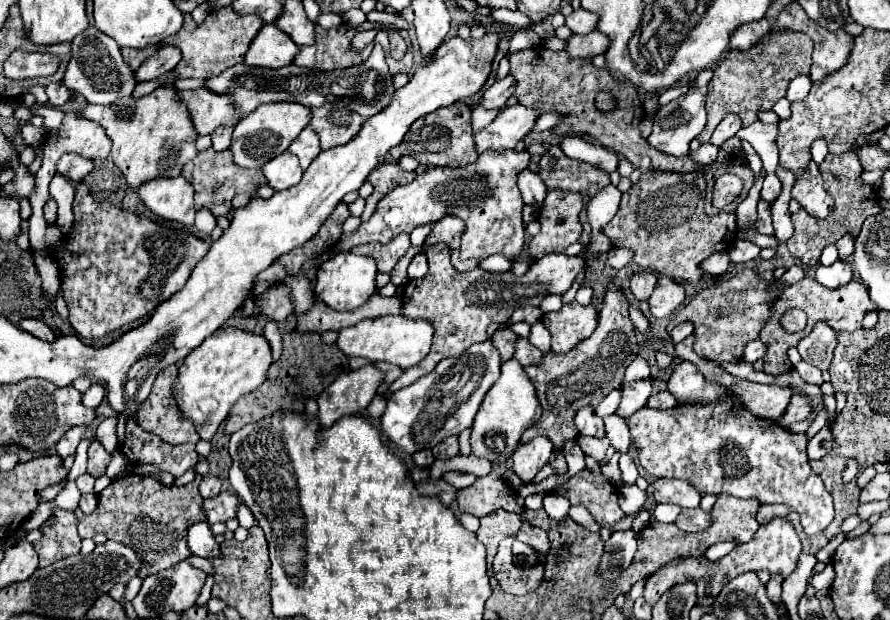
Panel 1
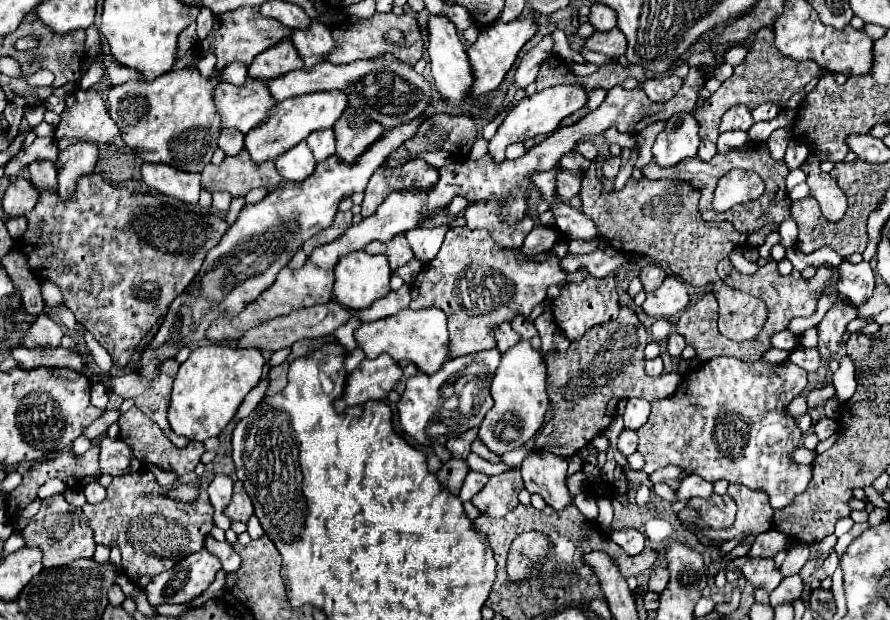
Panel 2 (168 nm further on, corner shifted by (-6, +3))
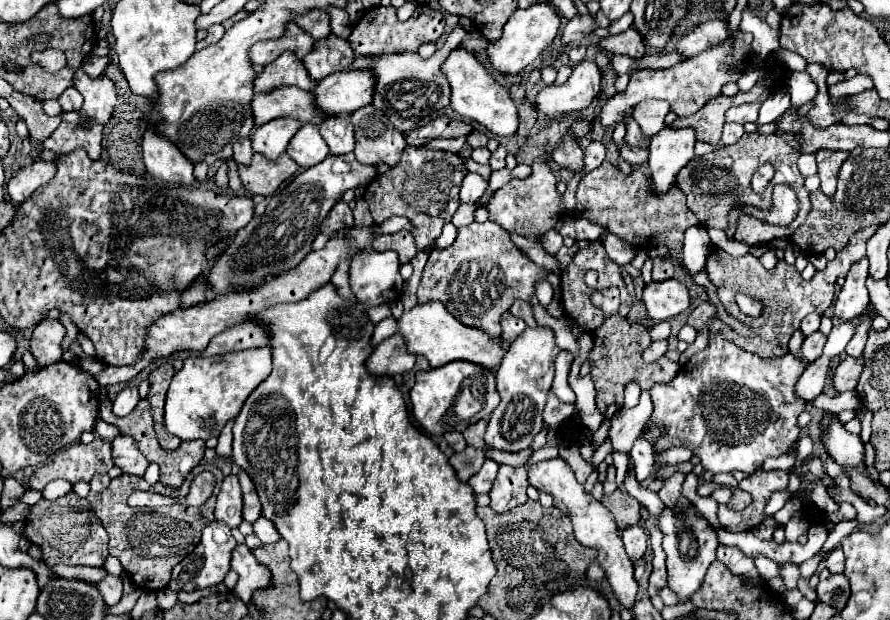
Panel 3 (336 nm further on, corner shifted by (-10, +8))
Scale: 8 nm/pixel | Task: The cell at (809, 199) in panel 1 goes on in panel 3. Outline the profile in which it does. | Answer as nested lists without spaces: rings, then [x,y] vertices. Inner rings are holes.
[[[820,150],[816,152],[816,162],[818,162],[818,176],[822,180],[820,190],[832,198],[836,192],[836,178],[842,162],[848,158],[848,152],[834,152],[834,150]]]

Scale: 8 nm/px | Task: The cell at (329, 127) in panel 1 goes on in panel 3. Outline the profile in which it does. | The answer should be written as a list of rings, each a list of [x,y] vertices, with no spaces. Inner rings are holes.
[[[374,106],[358,108],[350,114],[356,128],[356,160],[362,164],[390,164],[396,166],[402,150],[406,148],[404,136],[390,124],[384,112]]]

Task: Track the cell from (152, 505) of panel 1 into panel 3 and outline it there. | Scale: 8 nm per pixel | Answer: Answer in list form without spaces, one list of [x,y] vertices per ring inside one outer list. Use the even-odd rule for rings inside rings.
[[[207,465],[206,469],[213,473],[216,486],[213,494],[202,506],[172,504],[172,506],[154,510],[154,514],[132,508],[126,502],[128,496],[134,490],[150,488],[150,484],[142,476],[132,476],[132,474],[120,474],[100,494],[94,494],[94,492],[88,494],[88,502],[94,510],[94,514],[100,518],[102,526],[106,528],[106,532],[110,536],[108,552],[122,562],[122,566],[128,570],[130,578],[142,590],[154,590],[154,592],[162,590],[170,580],[170,572],[172,572],[174,564],[178,564],[182,558],[186,558],[198,546],[200,532],[214,520],[216,495],[220,491],[222,472],[214,465]]]

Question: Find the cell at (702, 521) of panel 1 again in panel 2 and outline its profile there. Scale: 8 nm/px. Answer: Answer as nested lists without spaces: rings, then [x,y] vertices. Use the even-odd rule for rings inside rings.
[[[712,493],[708,499],[694,497],[694,499],[690,499],[688,505],[696,507],[702,515],[702,521],[706,521],[712,529],[726,529],[734,523],[736,505],[730,495]]]

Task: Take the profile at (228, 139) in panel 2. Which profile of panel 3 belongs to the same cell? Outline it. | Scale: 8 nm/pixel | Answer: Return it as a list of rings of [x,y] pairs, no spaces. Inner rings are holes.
[[[240,138],[234,144],[234,160],[236,160],[236,164],[250,164],[250,158],[252,158],[250,138]]]

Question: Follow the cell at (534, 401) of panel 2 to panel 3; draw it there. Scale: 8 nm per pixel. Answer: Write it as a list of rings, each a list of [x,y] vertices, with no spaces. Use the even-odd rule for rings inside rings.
[[[536,326],[526,328],[508,348],[502,358],[502,364],[496,372],[500,404],[492,412],[486,430],[486,444],[490,448],[506,450],[506,452],[520,452],[530,448],[532,438],[542,428],[542,410],[546,406],[546,398],[554,380],[554,356],[558,354],[558,346],[554,342],[554,334],[548,328]]]

